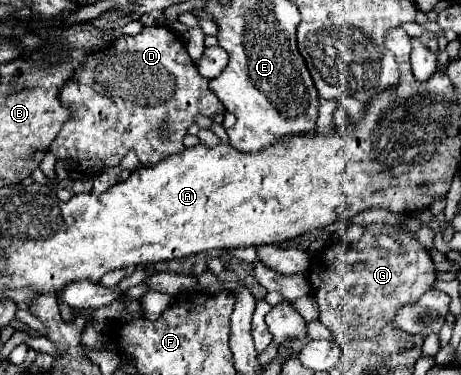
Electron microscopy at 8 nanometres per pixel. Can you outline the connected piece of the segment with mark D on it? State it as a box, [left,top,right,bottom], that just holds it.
[48,25,226,173]

